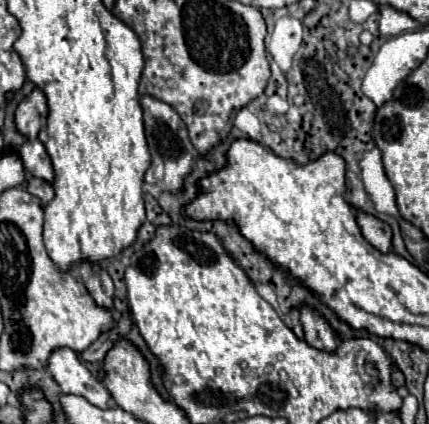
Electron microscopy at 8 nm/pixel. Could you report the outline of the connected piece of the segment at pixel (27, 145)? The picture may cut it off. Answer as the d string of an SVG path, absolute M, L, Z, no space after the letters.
M38 138L32 140L32 142L26 140L26 142L22 144L22 148L20 148L18 154L20 154L26 170L28 170L32 176L40 176L40 178L46 180L46 182L52 182L54 170L52 170L52 166L50 166L50 158L48 158L48 154L46 154L46 150L44 150L44 144L42 144Z

